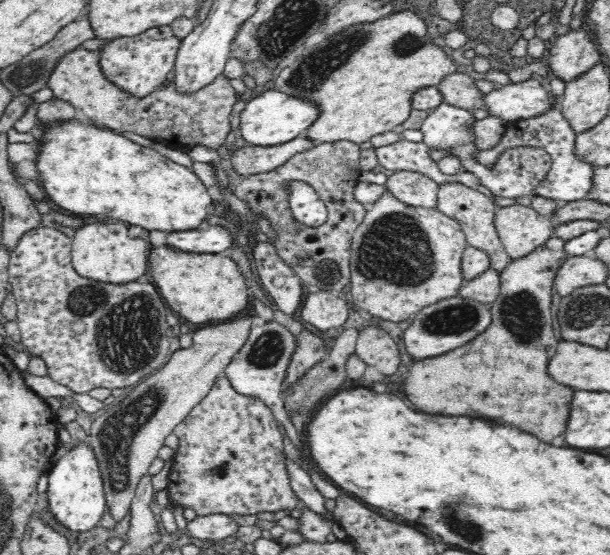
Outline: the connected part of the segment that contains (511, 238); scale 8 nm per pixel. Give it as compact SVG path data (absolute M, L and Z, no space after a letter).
M532 206L496 207L494 223L506 253L513 260L527 256L554 236L555 228L548 216Z

